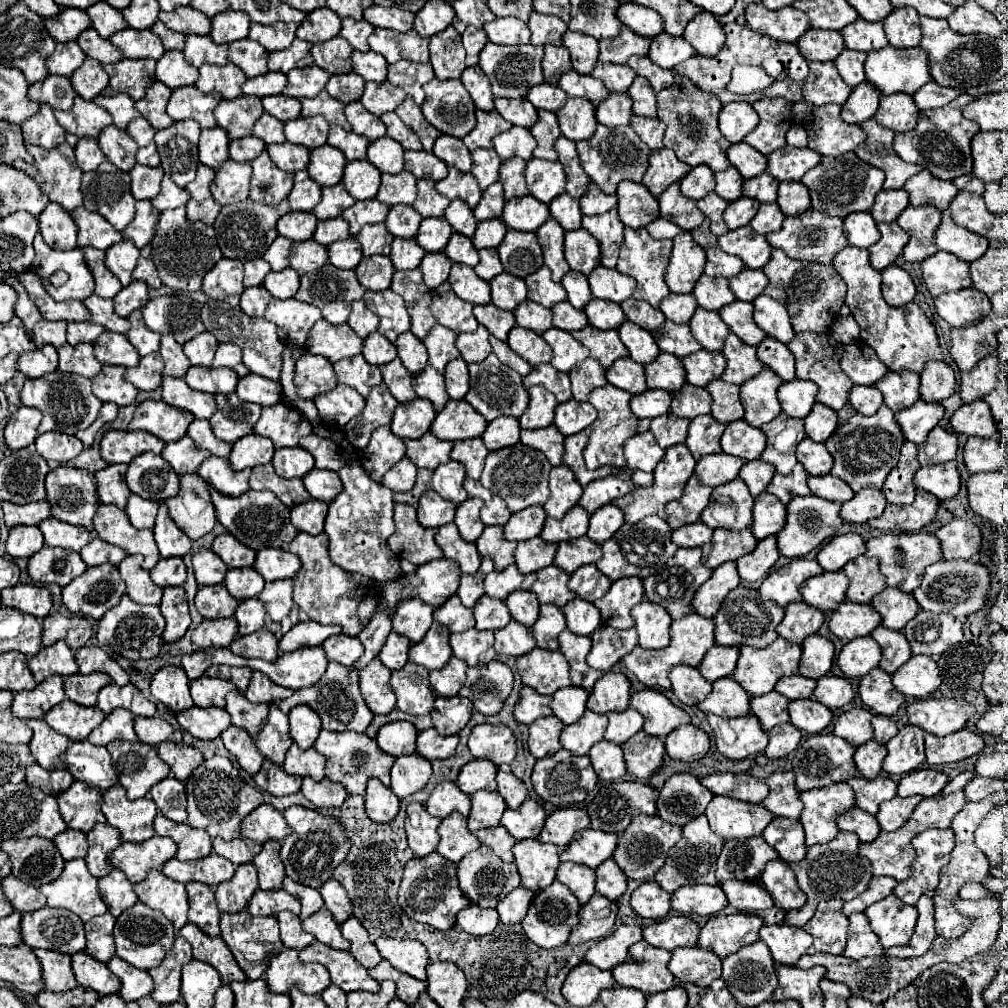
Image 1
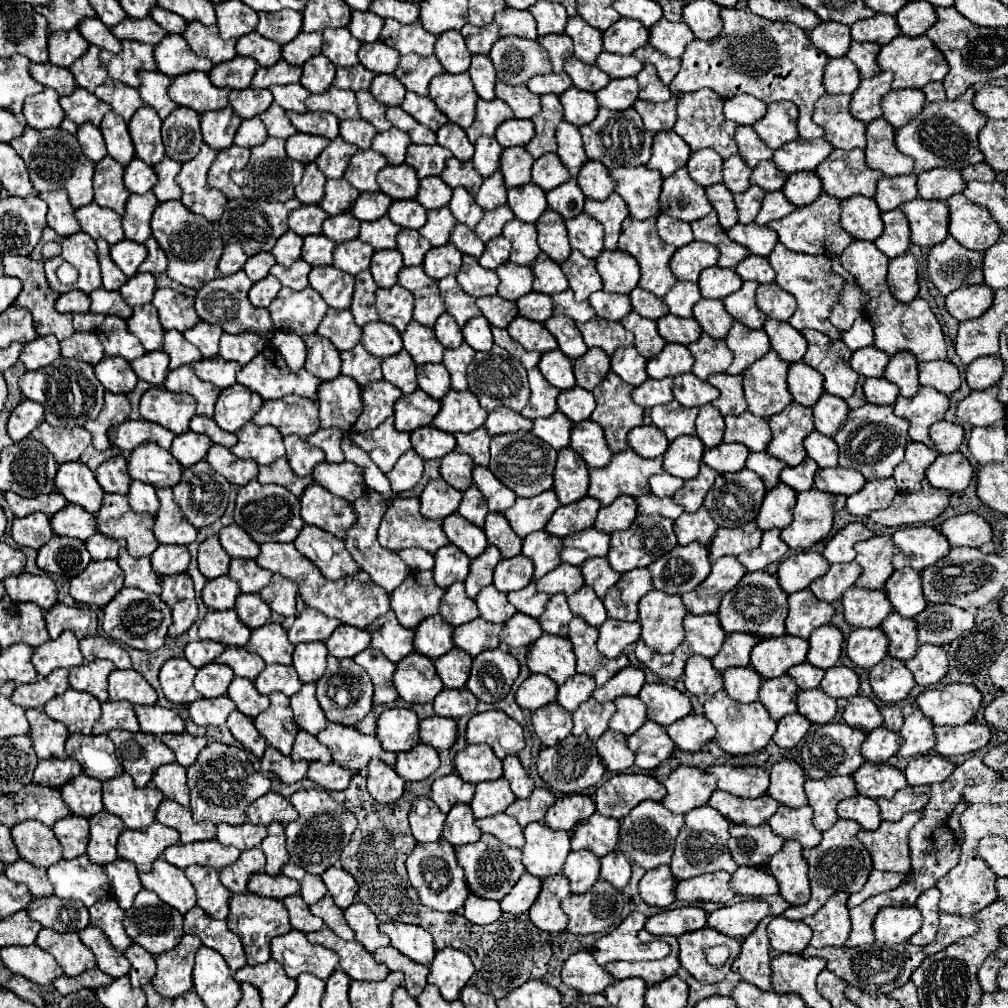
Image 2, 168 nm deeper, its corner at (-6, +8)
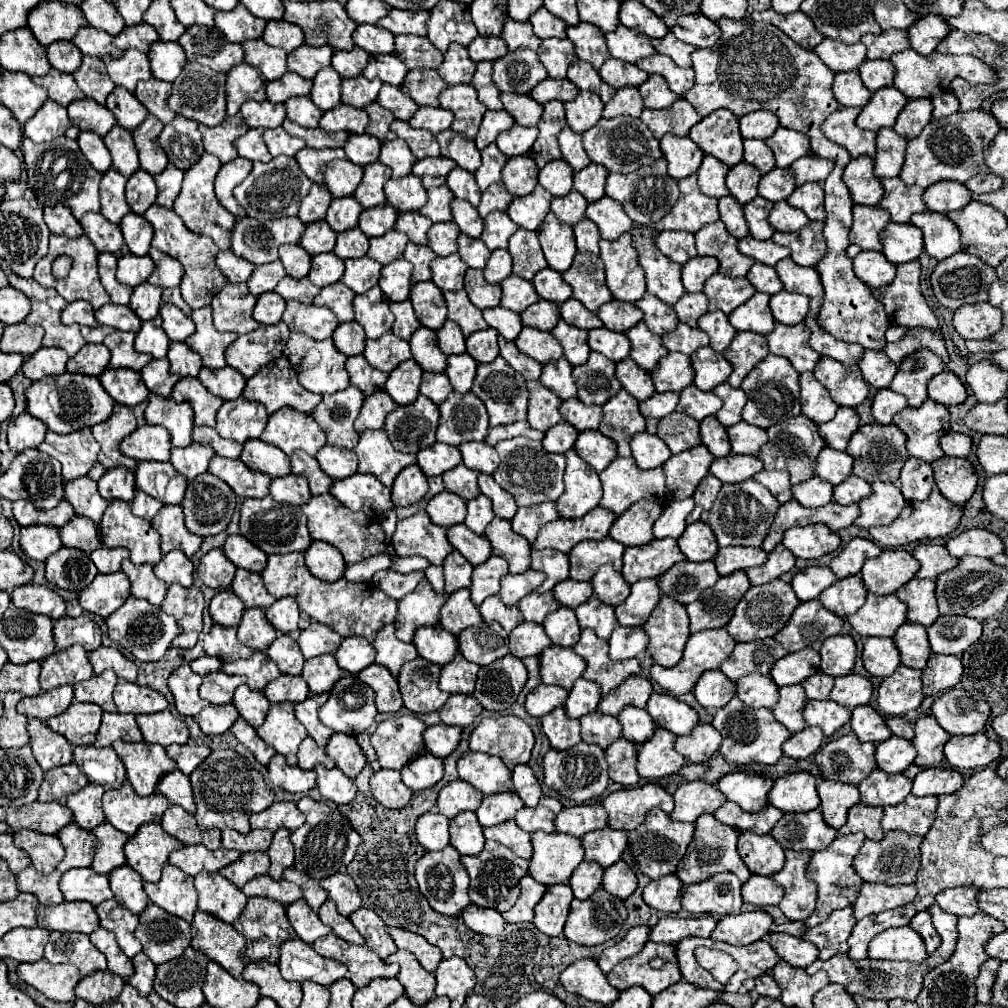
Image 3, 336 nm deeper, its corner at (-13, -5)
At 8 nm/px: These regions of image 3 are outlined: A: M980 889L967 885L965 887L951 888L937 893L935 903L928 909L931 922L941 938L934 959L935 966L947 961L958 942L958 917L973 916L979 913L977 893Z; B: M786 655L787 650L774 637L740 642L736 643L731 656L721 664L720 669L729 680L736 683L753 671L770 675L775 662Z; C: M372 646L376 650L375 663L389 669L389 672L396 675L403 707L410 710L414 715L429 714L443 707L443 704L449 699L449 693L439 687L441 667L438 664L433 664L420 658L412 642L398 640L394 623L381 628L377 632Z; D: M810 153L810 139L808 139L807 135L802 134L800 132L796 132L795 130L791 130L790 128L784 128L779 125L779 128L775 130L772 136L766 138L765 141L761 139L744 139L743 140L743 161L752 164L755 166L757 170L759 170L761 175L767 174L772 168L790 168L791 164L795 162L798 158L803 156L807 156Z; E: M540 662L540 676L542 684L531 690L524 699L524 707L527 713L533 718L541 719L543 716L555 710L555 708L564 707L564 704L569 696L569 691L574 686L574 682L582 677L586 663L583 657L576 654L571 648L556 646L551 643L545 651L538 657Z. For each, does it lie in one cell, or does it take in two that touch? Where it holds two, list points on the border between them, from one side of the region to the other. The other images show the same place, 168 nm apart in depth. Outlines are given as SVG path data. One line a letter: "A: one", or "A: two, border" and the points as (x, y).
A: two, border (935, 903), (945, 911), (958, 916)
B: one
C: two, border (417, 654), (399, 669), (398, 675)
D: two, border (764, 141), (771, 151), (776, 166)
E: two, border (542, 683), (560, 685), (568, 691)

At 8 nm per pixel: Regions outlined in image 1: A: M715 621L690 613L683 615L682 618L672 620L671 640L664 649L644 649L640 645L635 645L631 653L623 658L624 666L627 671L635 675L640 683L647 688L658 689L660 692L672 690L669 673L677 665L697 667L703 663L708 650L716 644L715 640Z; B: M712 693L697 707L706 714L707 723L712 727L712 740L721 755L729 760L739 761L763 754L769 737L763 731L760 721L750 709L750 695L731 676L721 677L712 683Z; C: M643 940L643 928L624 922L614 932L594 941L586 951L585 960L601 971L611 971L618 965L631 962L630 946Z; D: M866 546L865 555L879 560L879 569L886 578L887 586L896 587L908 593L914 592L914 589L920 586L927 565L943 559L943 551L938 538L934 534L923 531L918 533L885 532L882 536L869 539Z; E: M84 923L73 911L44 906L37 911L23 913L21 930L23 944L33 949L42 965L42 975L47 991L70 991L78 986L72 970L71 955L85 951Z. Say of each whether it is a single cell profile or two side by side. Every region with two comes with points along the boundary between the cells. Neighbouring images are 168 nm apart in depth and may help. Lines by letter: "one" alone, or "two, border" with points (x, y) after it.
A: one
B: two, border (751, 712), (735, 717), (724, 717), (713, 712), (706, 714)
C: one
D: one
E: two, border (33, 950), (36, 947), (45, 948), (70, 955)

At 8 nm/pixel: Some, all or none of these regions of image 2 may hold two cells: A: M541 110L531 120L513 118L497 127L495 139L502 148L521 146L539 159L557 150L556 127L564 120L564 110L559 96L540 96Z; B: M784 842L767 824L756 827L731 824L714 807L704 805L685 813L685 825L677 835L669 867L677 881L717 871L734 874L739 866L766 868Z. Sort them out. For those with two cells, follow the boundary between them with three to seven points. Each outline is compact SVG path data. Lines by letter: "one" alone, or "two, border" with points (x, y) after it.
A: two, border (531, 120), (534, 134), (525, 147)
B: two, border (730, 823), (726, 844), (732, 860), (738, 866)

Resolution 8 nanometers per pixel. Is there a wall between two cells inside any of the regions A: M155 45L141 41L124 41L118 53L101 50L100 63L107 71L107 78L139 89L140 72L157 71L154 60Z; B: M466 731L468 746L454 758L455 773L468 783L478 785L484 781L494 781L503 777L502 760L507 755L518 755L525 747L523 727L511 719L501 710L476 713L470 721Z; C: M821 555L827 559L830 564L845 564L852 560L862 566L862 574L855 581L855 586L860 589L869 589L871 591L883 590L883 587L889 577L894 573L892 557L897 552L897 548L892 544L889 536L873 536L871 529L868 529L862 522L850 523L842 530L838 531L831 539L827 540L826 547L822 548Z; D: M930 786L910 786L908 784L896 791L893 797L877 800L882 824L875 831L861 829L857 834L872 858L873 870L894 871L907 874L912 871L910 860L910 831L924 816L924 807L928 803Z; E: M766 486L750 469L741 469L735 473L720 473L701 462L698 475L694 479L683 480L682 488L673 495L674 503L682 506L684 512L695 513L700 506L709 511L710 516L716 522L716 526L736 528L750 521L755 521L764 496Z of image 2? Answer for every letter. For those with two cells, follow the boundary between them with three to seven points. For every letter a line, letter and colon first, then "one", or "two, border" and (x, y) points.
A: one
B: two, border (468, 744), (485, 743), (501, 760)
C: two, border (872, 535), (866, 540), (860, 540), (854, 546), (855, 559)
D: two, border (923, 809), (907, 812), (895, 821), (882, 820)
E: two, border (718, 474), (704, 496), (703, 505)

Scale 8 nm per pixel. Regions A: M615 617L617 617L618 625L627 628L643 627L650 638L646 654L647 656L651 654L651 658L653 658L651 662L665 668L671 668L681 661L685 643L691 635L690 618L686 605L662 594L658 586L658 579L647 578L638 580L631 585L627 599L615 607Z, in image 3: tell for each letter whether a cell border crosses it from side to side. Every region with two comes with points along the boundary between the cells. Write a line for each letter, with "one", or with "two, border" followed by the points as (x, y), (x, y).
A: two, border (662, 594), (653, 610), (642, 623), (642, 626)

